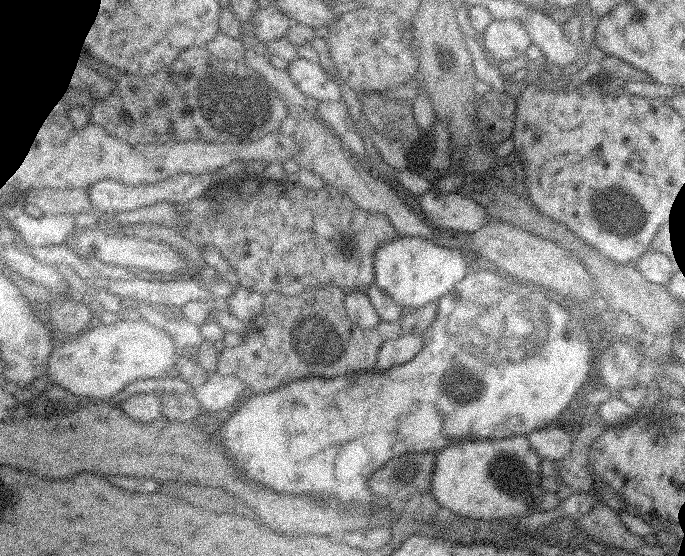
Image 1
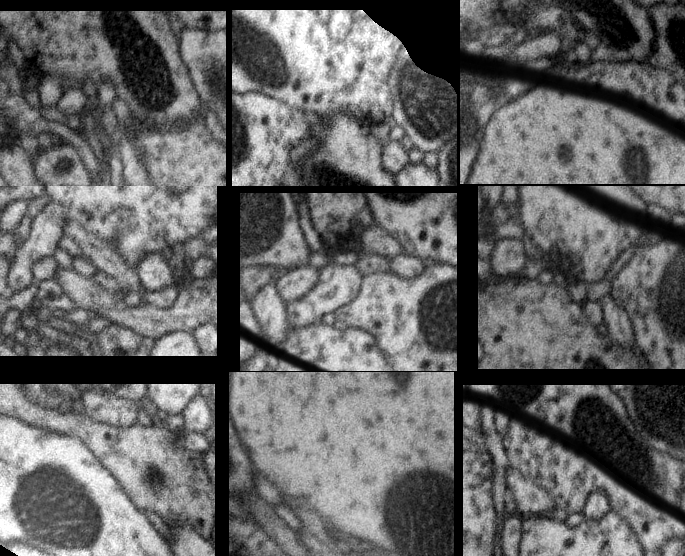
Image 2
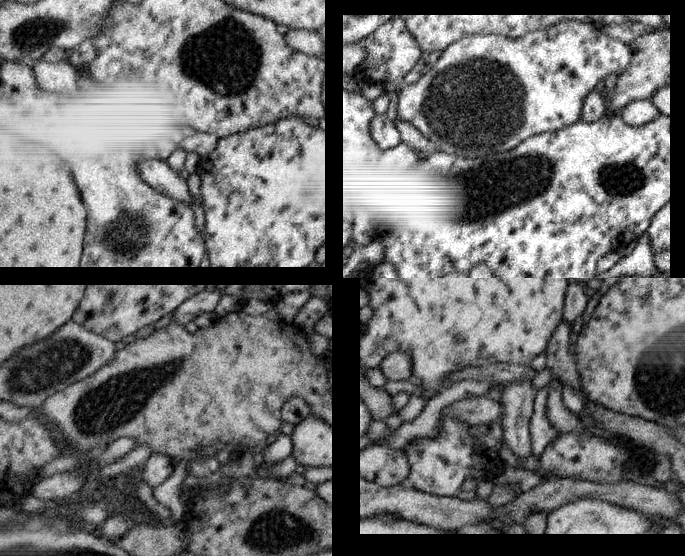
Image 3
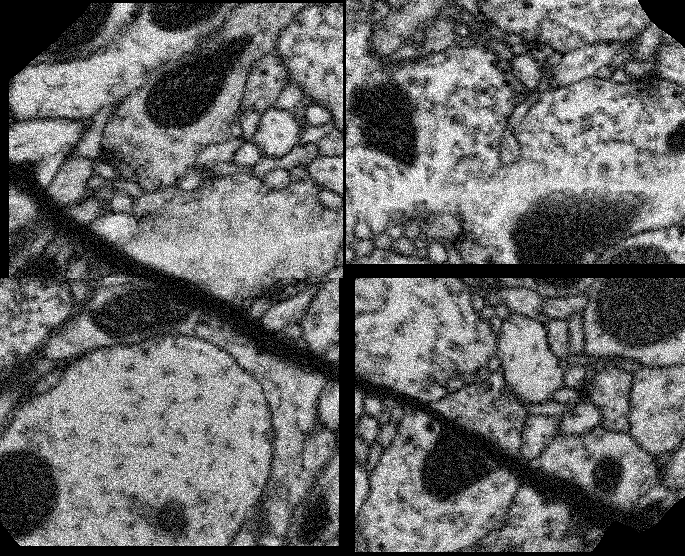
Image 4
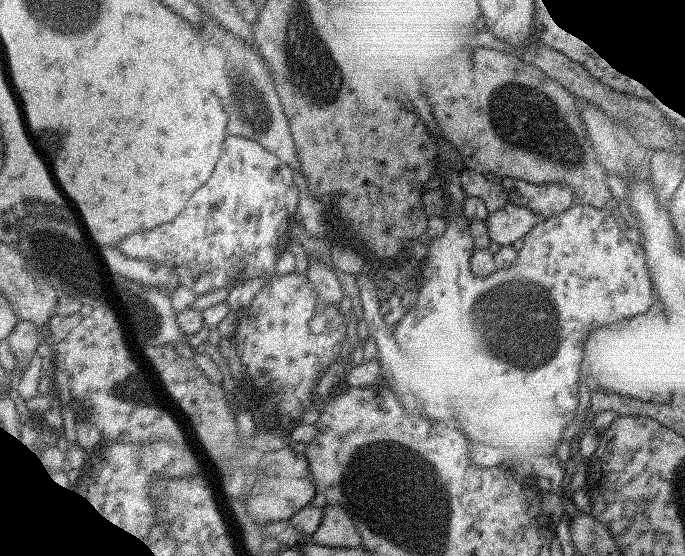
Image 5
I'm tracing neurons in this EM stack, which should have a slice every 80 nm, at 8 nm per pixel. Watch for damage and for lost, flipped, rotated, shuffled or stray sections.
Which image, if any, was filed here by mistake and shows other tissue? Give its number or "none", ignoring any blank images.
1

